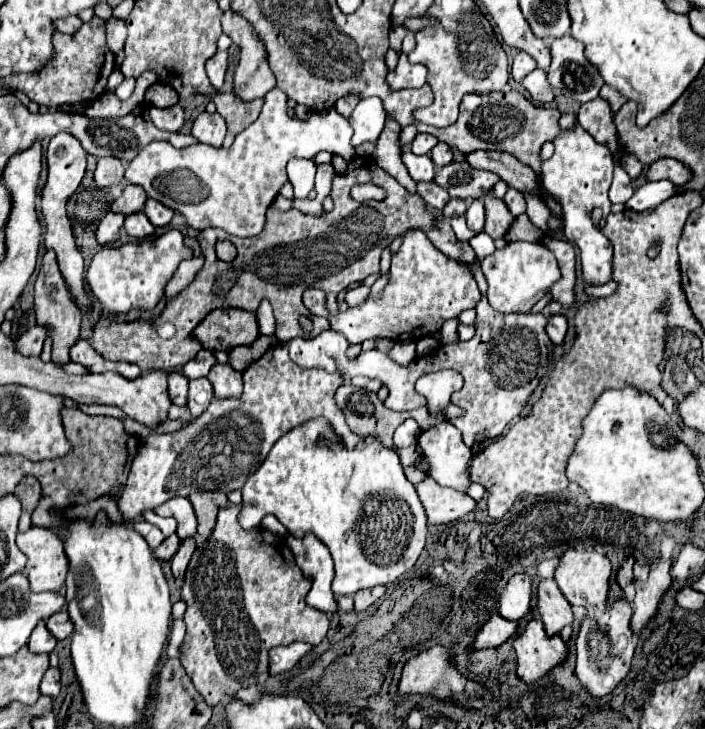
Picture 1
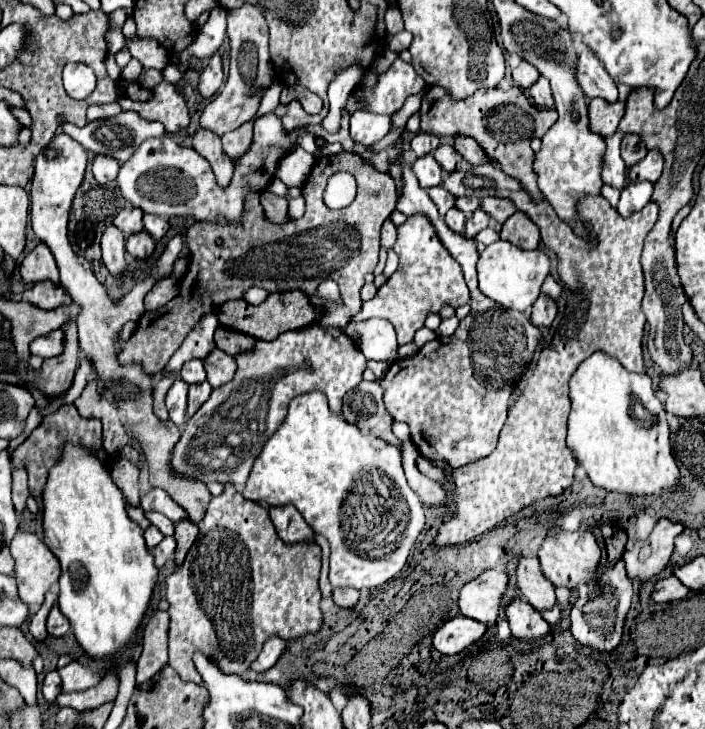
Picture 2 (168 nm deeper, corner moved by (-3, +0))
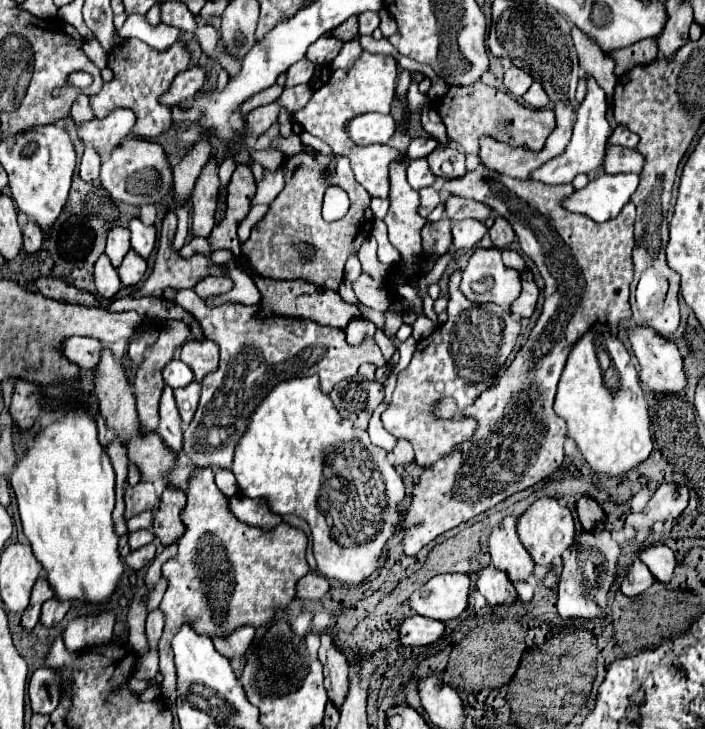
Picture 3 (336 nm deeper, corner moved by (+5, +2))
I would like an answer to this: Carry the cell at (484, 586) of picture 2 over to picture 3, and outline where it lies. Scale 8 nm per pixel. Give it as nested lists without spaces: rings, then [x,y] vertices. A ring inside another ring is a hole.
[[[439,574],[411,594],[409,608],[419,616],[443,622],[459,616],[467,608],[467,596],[467,574]]]

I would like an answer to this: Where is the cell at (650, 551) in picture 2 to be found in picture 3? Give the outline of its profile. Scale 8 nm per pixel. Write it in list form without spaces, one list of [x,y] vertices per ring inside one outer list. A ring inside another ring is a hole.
[[[667,482],[655,490],[653,498],[641,512],[629,514],[625,524],[635,526],[637,530],[651,530],[651,526],[657,520],[665,522],[667,518],[677,518],[687,508],[687,500],[689,500],[687,486],[677,486]]]

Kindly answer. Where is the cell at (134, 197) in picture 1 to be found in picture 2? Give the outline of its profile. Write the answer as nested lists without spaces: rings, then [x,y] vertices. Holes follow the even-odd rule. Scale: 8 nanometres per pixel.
[[[123,208],[115,216],[113,224],[123,230],[125,236],[131,232],[141,232],[143,230],[143,210],[141,208]]]

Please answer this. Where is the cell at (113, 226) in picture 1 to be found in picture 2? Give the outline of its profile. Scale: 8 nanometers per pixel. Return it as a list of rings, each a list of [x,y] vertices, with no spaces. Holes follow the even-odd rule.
[[[107,226],[101,236],[101,250],[103,250],[103,262],[111,274],[119,274],[125,264],[125,234],[115,226]]]

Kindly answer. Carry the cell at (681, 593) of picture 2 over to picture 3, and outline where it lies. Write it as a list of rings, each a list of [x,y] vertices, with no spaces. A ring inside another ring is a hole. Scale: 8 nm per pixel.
[[[633,560],[629,570],[625,572],[625,576],[621,578],[619,590],[625,596],[637,596],[637,594],[645,592],[653,582],[655,582],[655,578],[651,578],[647,566],[643,562],[639,562],[639,560]]]

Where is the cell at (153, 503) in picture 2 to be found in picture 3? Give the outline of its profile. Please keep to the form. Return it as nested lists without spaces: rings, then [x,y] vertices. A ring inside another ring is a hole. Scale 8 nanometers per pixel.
[[[139,482],[133,488],[125,488],[125,518],[129,520],[131,516],[145,512],[145,510],[153,510],[153,506],[157,506],[157,492],[153,488],[151,482]]]

